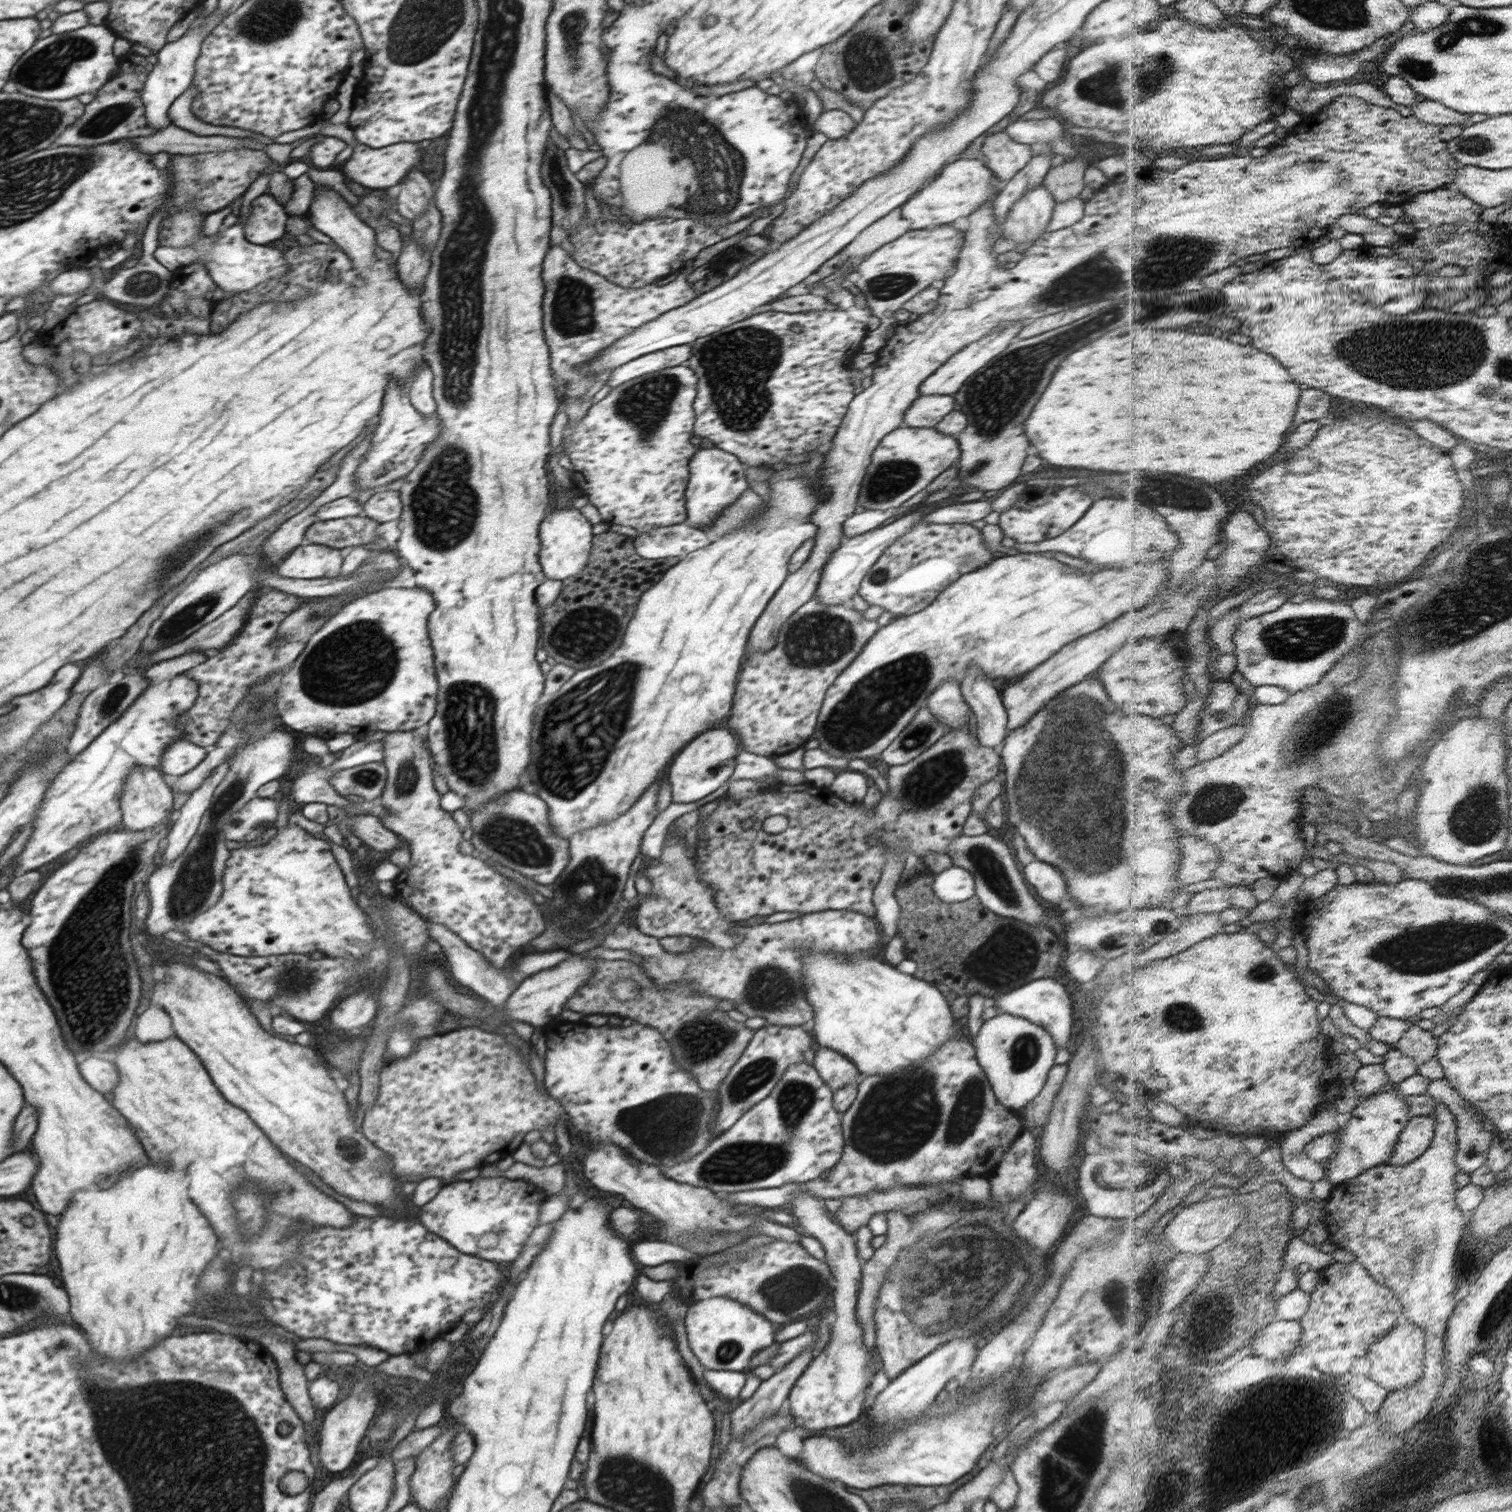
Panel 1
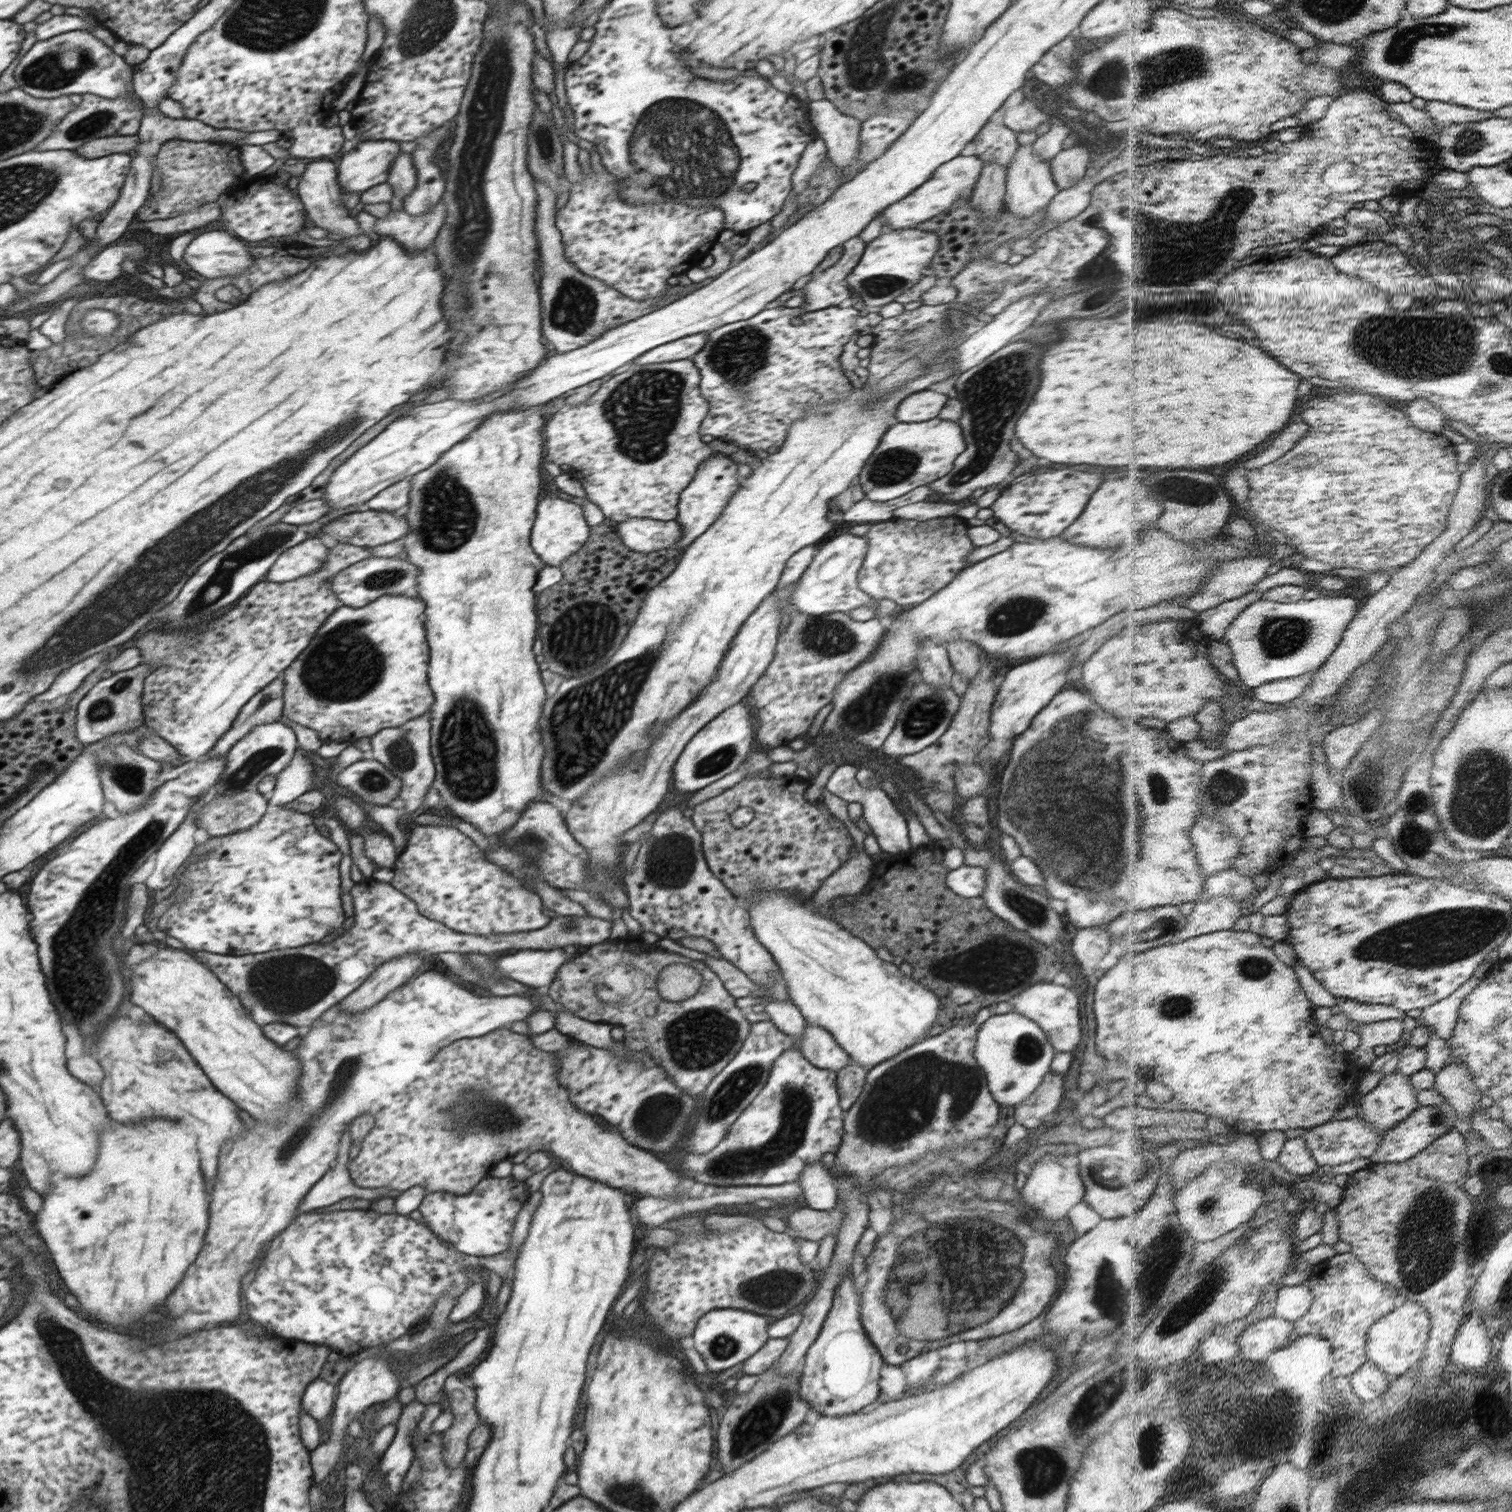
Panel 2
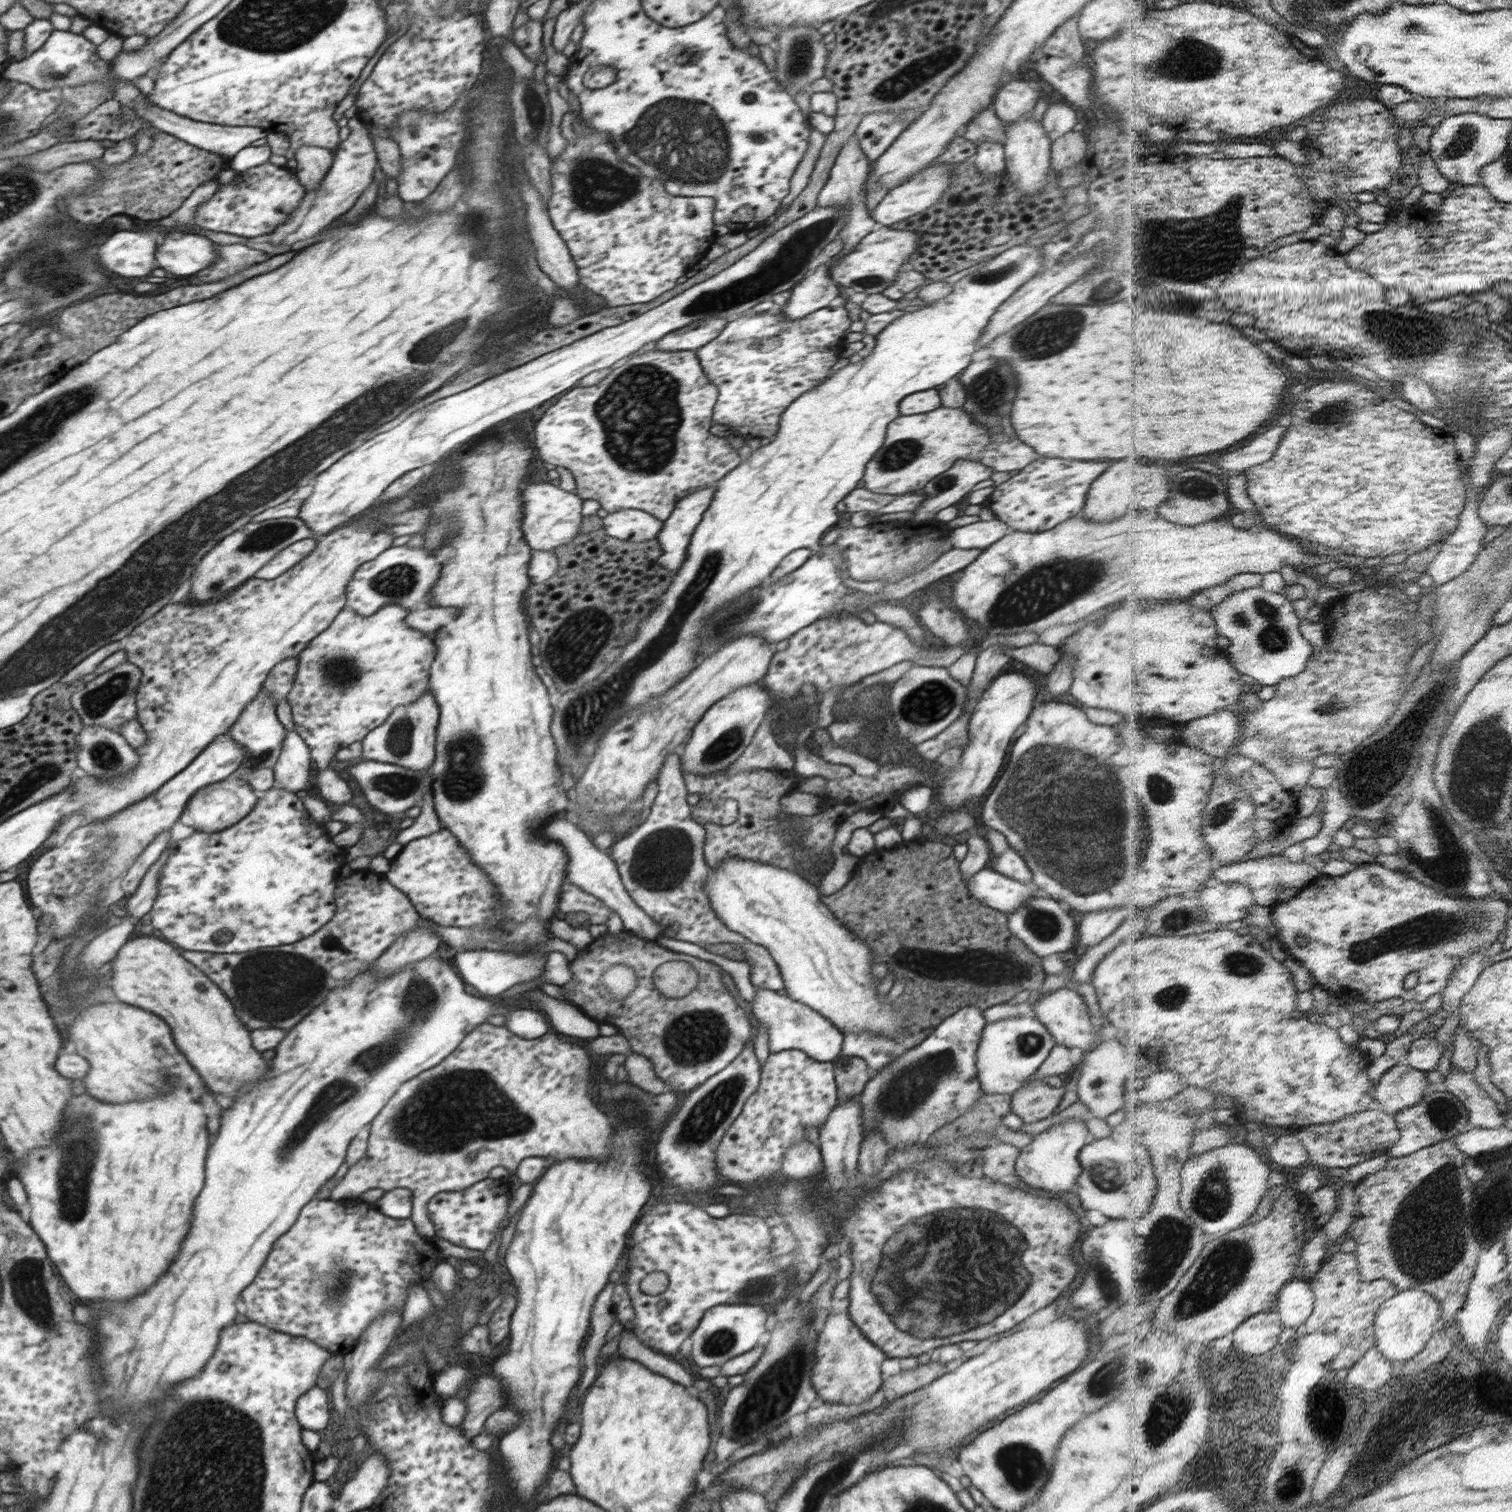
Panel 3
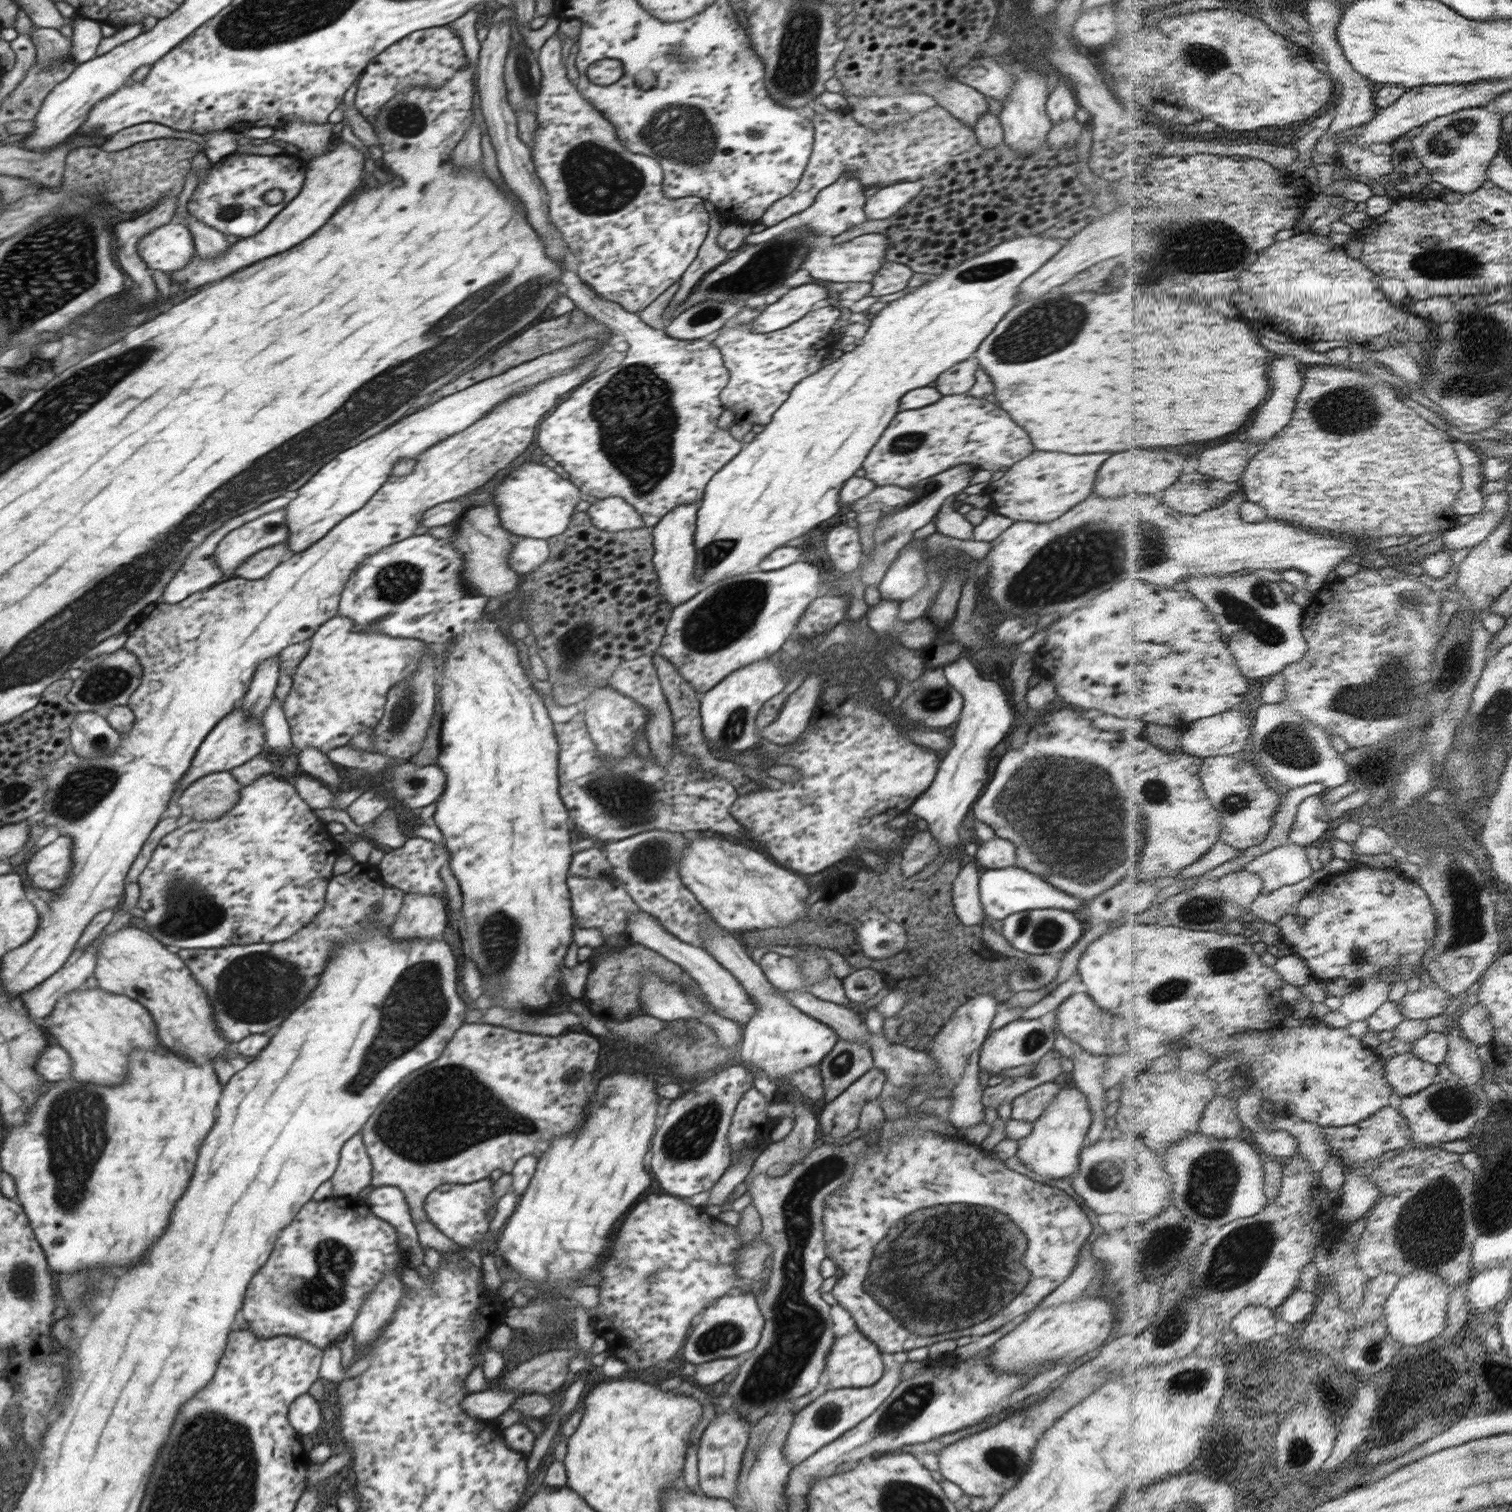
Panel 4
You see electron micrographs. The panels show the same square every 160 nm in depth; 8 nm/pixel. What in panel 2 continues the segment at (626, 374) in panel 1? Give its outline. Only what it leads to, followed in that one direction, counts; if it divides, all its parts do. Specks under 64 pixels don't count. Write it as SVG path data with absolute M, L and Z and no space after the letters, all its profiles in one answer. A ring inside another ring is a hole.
M702 332L672 341L641 354L634 365L648 365L691 358L702 350L710 338L710 333Z

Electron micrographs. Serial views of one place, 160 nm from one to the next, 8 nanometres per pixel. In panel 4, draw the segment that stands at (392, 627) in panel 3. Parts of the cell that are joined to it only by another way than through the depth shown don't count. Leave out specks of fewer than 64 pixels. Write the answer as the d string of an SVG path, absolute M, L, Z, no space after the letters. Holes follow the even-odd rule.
M336 615L335 617L330 618L330 620L327 620L320 628L318 628L310 639L312 642L310 643L310 648L307 652L308 656L302 659L302 662L295 668L294 673L291 676L293 683L290 692L286 695L286 699L284 700L283 711L285 712L290 732L292 733L293 746L299 750L304 750L305 748L313 746L324 753L330 752L333 748L340 748L341 746L349 744L357 734L360 734L369 728L373 728L384 714L387 694L389 694L388 690L390 690L392 686L396 686L396 684L402 682L406 676L412 676L412 674L414 674L419 666L419 662L421 662L420 658L422 658L423 654L431 654L435 660L440 661L442 656L444 656L444 652L446 652L446 646L448 646L448 642L440 644L424 644L422 640L392 638L392 636L386 636L386 634L382 634L382 632L352 632L352 620L348 620L347 616L340 615Z

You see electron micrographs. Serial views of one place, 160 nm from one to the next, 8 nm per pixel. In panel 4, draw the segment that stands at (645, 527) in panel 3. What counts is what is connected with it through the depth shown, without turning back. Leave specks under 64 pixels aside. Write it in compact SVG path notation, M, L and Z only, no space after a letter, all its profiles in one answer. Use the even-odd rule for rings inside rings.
M618 496L598 498L586 512L590 515L591 523L606 532L634 531L645 526L631 504Z

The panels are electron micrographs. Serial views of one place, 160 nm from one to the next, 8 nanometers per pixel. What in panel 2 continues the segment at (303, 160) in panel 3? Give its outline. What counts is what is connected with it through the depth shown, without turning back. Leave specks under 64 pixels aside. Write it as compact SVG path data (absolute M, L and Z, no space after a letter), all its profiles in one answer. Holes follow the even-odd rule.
M328 160L310 162L304 176L300 178L298 192L306 206L306 215L314 222L315 226L324 228L332 234L340 234L342 238L354 238L360 234L360 225L354 215L356 210L350 212L352 208L346 206L342 200L342 194L340 194L338 182L336 182L336 164L334 162L328 162Z

